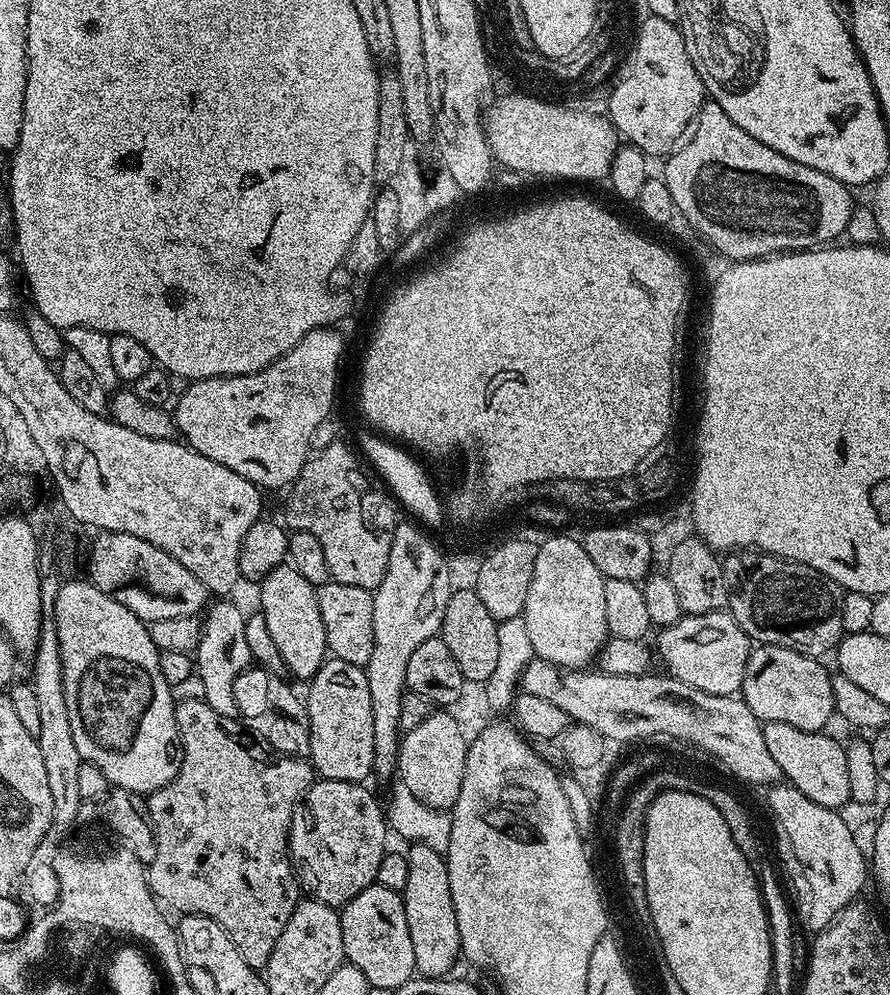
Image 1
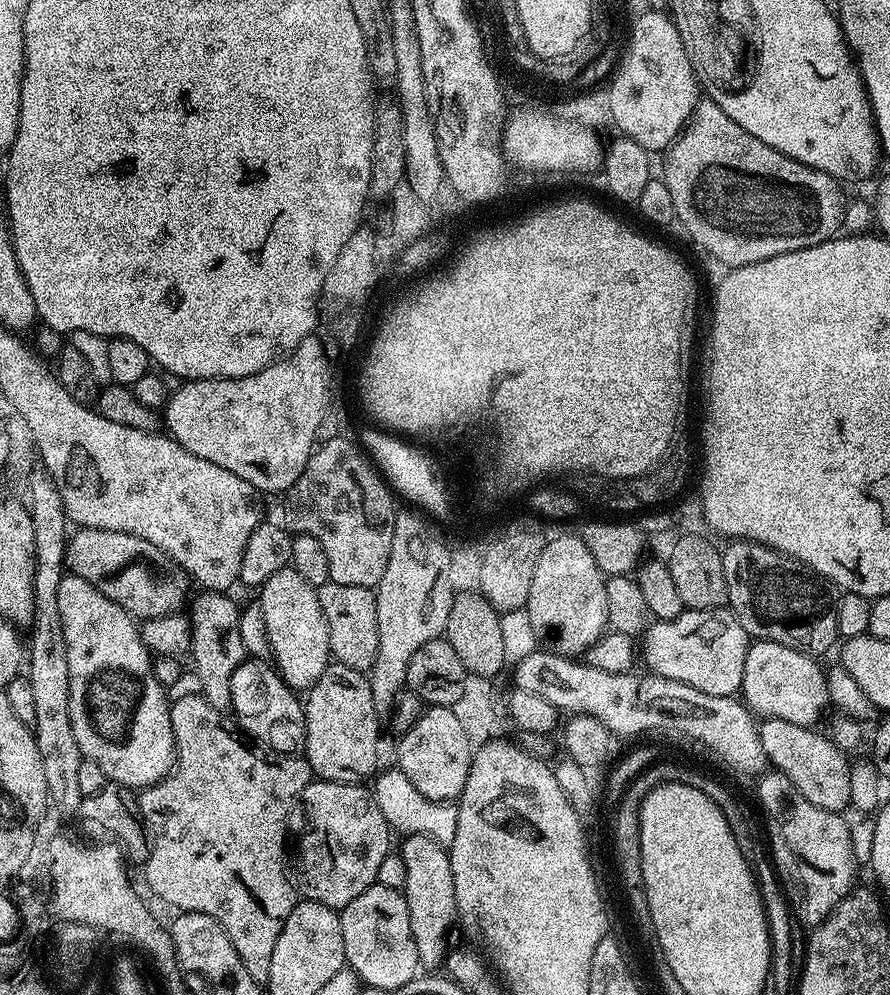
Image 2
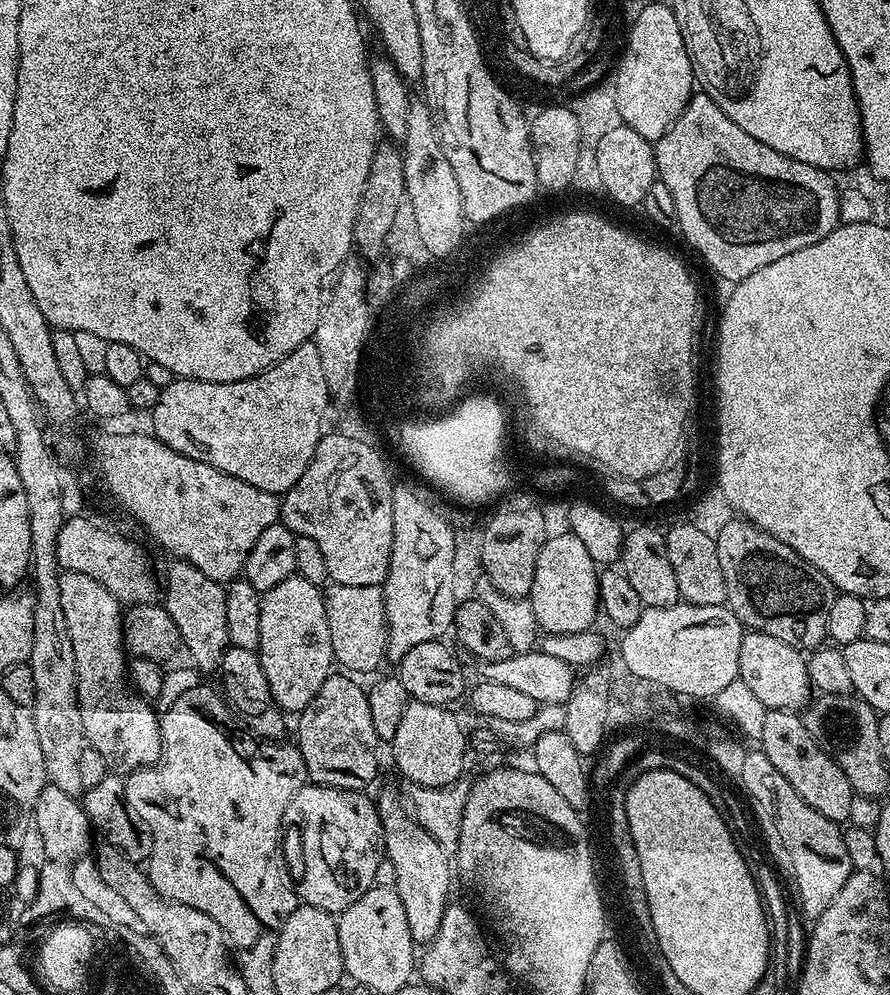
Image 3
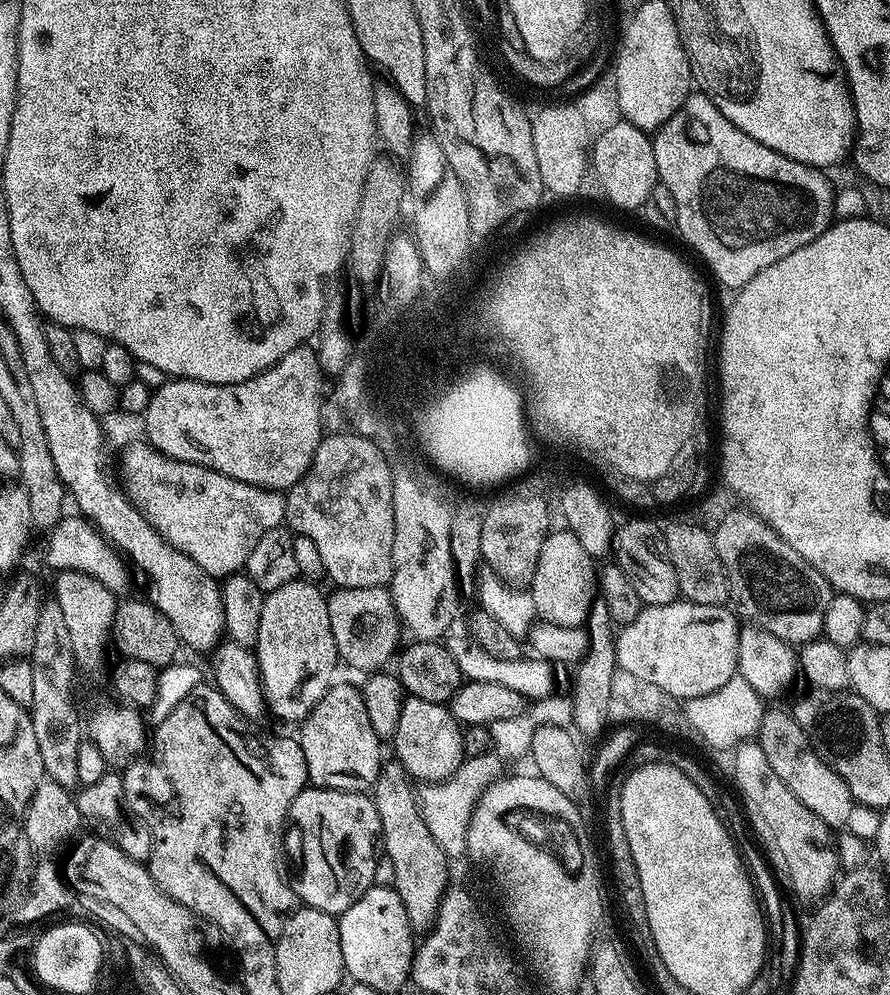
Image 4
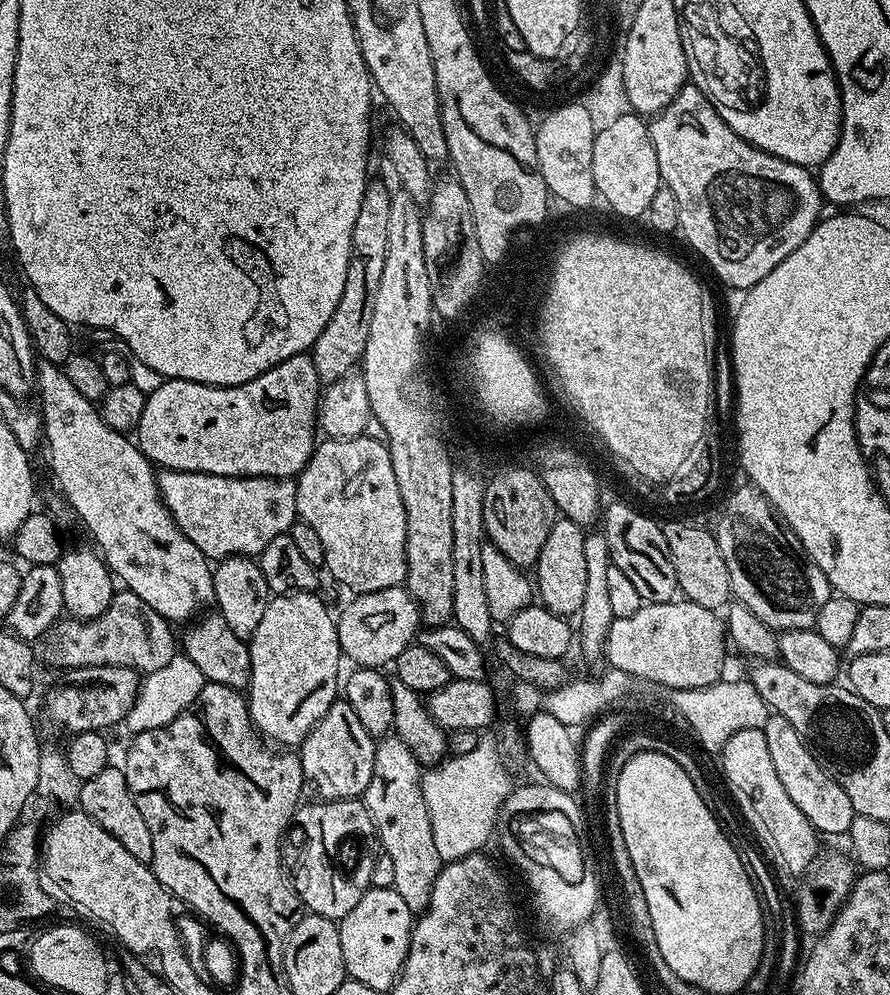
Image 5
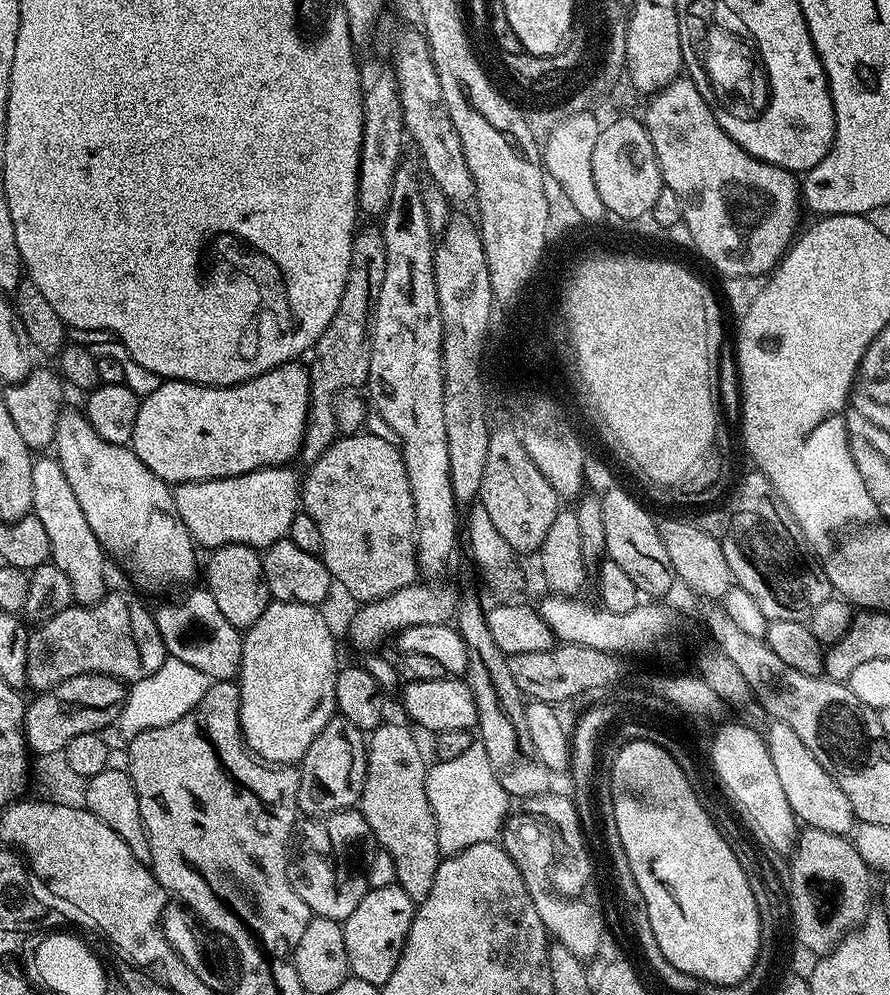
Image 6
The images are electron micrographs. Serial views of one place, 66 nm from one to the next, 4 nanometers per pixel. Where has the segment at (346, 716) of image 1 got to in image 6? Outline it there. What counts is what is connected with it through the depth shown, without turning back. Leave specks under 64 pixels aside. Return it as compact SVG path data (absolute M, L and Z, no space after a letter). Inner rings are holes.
M335 715L332 721L314 738L310 750L306 750L300 769L300 786L305 793L312 795L312 800L318 807L324 808L325 813L338 812L359 805L360 793L364 791L364 779L368 773L368 745L365 733L354 726L342 715Z

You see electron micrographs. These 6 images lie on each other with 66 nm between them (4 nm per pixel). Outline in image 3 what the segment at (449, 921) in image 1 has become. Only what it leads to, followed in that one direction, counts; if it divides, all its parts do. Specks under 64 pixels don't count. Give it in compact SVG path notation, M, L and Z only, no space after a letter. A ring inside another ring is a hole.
M392 788L386 789L381 796L375 797L376 809L380 811L386 858L394 862L395 890L398 898L402 898L406 922L410 922L410 934L417 945L427 946L438 934L442 916L446 914L450 903L448 895L452 892L454 864L450 853L438 846L435 838L417 822L405 797L401 793L400 796Z

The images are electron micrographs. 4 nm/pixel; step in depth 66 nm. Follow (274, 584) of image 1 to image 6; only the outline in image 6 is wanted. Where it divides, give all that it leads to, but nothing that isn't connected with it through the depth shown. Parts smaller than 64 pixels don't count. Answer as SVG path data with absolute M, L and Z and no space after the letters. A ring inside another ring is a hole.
M272 600L268 609L243 633L244 645L242 646L242 666L238 683L240 685L240 730L244 733L245 745L261 761L267 762L272 766L292 766L297 762L303 761L306 750L318 738L318 734L332 721L332 717L337 715L336 695L334 686L336 685L336 673L338 663L336 664L336 640L332 637L332 628L328 625L326 617L320 613L321 609L315 604L303 604L302 602L286 602L285 600Z

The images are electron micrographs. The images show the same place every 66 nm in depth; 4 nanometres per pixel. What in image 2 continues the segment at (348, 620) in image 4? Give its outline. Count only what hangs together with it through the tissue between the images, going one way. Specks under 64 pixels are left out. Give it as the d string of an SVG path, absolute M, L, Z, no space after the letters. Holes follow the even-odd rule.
M329 582L316 589L316 593L318 606L322 606L322 614L326 614L331 659L342 666L367 673L374 666L374 658L378 654L378 606L375 591L362 586L342 586Z

